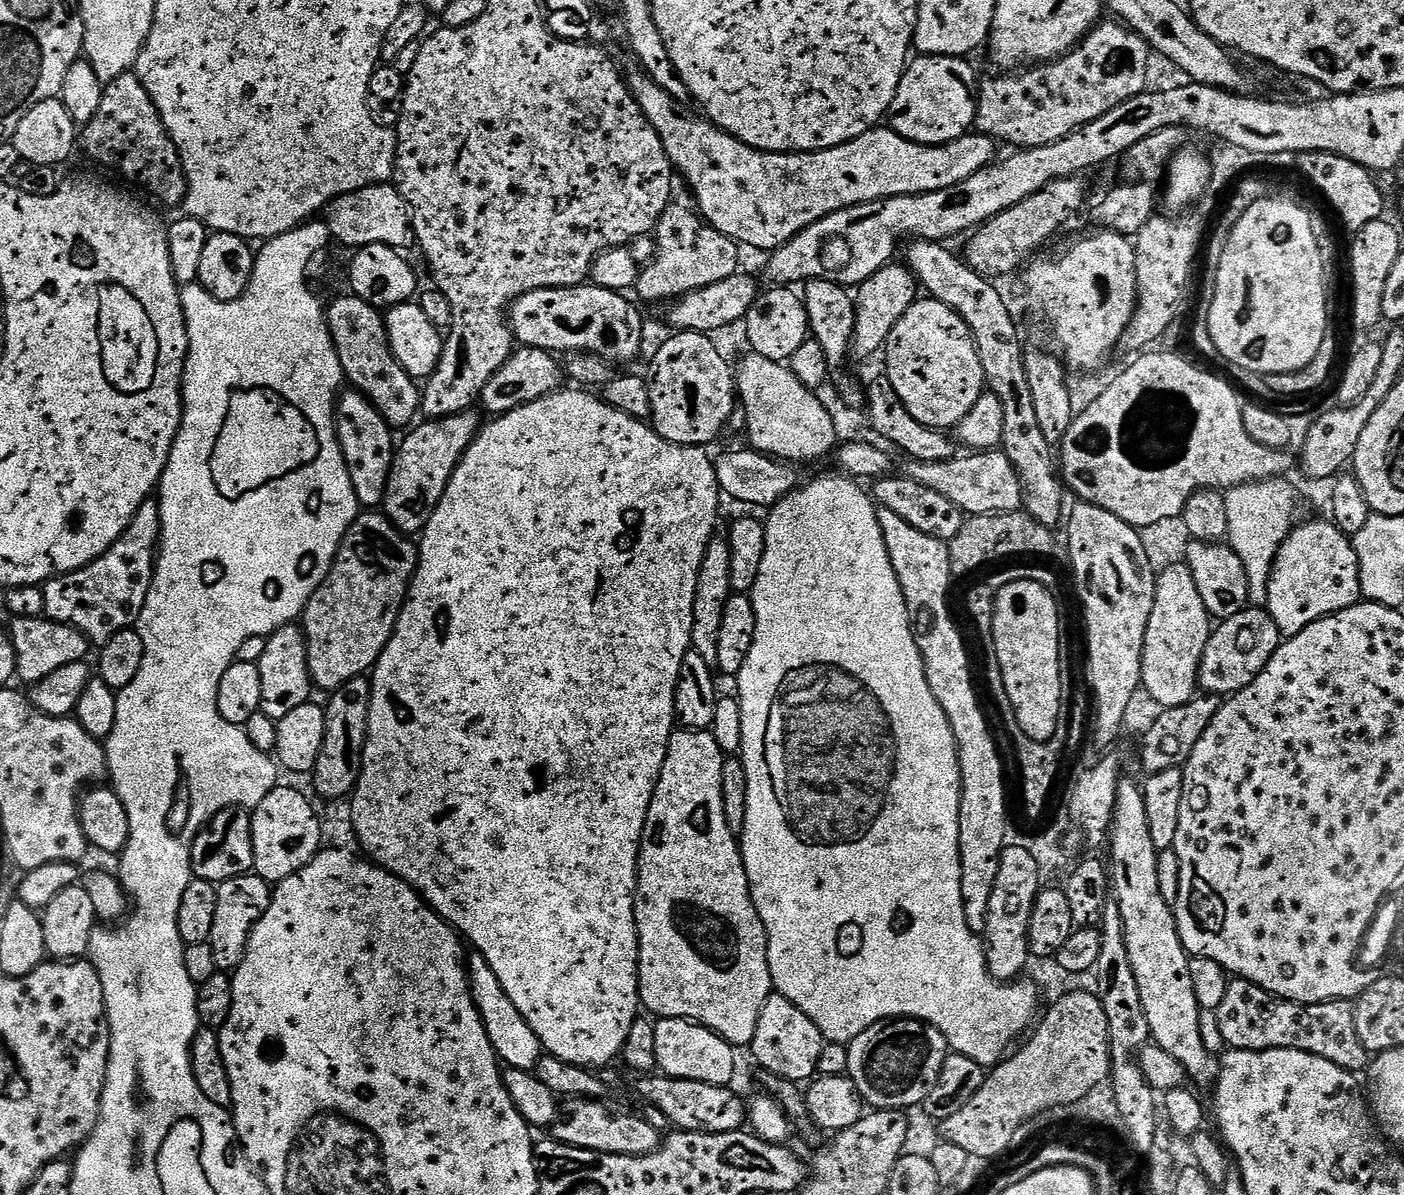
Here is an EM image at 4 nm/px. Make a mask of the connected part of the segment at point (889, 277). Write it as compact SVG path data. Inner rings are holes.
M900 262L887 264L878 270L864 284L855 289L856 321L854 322L853 353L858 357L872 356L881 351L890 338L890 330L898 326L898 318L910 310L910 306L918 299L918 281L911 269Z

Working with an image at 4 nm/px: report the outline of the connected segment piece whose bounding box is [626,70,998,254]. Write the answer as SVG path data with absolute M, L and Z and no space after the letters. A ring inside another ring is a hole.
M636 70L632 77L629 75L626 83L642 114L650 122L650 126L654 126L658 138L662 138L662 146L673 169L679 175L680 172L684 175L684 180L696 199L695 207L699 215L714 230L726 234L745 249L761 248L764 254L775 252L786 242L790 242L790 238L806 230L806 226L838 210L846 210L855 204L885 200L888 196L913 196L934 190L946 190L950 186L958 186L958 182L966 182L966 178L978 174L978 170L988 167L997 159L998 144L990 136L969 134L942 146L915 144L913 140L902 138L893 128L887 126L871 128L858 138L821 152L764 152L761 148L752 148L729 132L717 128L703 115L695 111L692 113L693 109L689 105L674 102L674 98L670 98L670 94L666 94L666 90L662 90L662 86L658 86L658 82L650 79L643 70Z

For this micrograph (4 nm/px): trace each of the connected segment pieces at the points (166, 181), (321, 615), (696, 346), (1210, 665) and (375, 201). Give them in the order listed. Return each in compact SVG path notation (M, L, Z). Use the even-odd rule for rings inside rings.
M135 71L122 74L104 85L102 106L98 114L82 128L82 148L96 164L117 172L124 180L145 188L157 196L168 208L179 209L188 193L188 179L182 166L182 158L150 98L146 86L142 86Z
M383 514L357 515L354 523L348 527L344 541L336 552L336 559L332 561L328 577L320 583L319 590L310 598L302 613L308 665L313 685L317 689L325 688L325 693L331 694L356 676L365 675L375 668L382 650L388 645L392 632L396 629L400 609L404 607L408 588L416 575L418 548L413 541L411 544L408 540L411 539L399 532Z
M676 332L672 337L661 346L656 352L656 357L652 360L652 376L648 380L648 389L650 390L650 410L652 411L650 417L651 427L655 428L656 433L662 437L666 442L671 444L682 444L685 446L709 446L720 436L720 431L728 424L728 419L732 416L732 411L737 411L738 408L738 389L734 379L733 365L728 365L728 360L722 353L716 349L716 344L711 335L702 332Z
M1249 606L1243 612L1231 616L1230 619L1219 621L1213 627L1212 638L1206 642L1206 650L1200 659L1199 687L1205 693L1221 698L1227 698L1234 692L1240 692L1246 686L1250 686L1250 682L1254 682L1258 674L1262 674L1266 662L1270 662L1273 654L1280 649L1281 643L1282 637L1278 626L1272 621L1272 615L1263 607Z
M392 182L371 184L357 192L340 196L328 205L326 223L335 243L337 240L338 243L345 244L348 250L371 244L404 250L407 249L407 244L411 245L414 240L412 213L399 188Z

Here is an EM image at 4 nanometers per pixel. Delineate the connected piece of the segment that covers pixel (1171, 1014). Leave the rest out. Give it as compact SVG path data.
M1128 778L1121 779L1118 786L1118 798L1112 815L1110 829L1110 845L1112 844L1112 864L1110 860L1110 888L1118 902L1118 910L1122 910L1122 926L1126 934L1126 950L1130 950L1130 966L1134 966L1134 982L1138 982L1138 994L1142 994L1142 1010L1146 1010L1146 1022L1150 1022L1151 1043L1158 1045L1170 1058L1178 1058L1185 1073L1198 1084L1215 1085L1218 1075L1219 1061L1206 1050L1206 1042L1202 1038L1198 998L1194 998L1194 982L1190 982L1189 955L1182 946L1180 935L1176 929L1176 913L1173 905L1162 898L1162 890L1158 890L1158 853L1150 838L1150 826L1146 822L1146 802L1139 783Z

